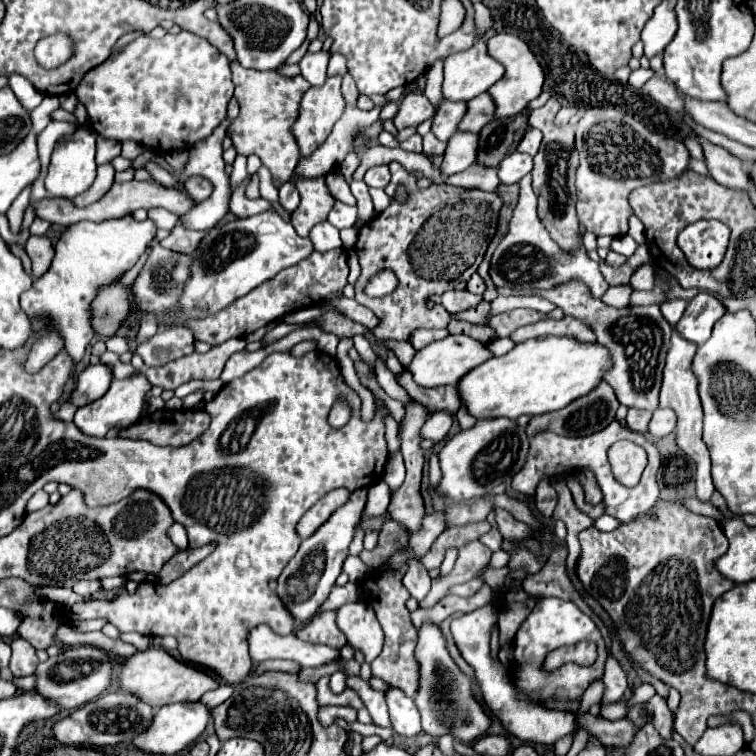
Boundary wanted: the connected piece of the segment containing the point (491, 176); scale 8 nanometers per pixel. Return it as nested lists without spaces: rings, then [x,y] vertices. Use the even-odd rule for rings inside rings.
[[[472,164],[470,168],[466,168],[460,174],[450,176],[446,182],[452,186],[460,186],[460,188],[482,188],[482,190],[496,190],[500,180],[496,176],[496,168],[490,166],[478,166]]]

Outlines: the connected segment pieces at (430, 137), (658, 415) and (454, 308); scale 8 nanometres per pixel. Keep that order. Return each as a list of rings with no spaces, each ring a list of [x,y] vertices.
[[[426,134],[424,136],[424,152],[428,152],[428,154],[442,154],[444,150],[446,150],[446,144],[438,142],[434,138],[434,134]]]
[[[658,408],[650,420],[650,434],[654,436],[666,436],[670,432],[674,432],[676,426],[676,414],[670,408]]]
[[[446,292],[442,296],[438,296],[438,302],[442,302],[442,306],[450,312],[456,314],[460,310],[468,310],[468,292]]]

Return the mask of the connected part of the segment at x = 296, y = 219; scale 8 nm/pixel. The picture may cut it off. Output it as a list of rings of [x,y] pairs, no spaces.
[[[324,178],[296,182],[296,188],[302,200],[300,200],[300,206],[292,212],[292,226],[300,236],[308,236],[312,226],[326,220],[336,200],[328,192]]]

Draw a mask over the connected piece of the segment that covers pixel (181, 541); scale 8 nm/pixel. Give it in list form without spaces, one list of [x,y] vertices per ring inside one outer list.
[[[178,522],[172,524],[172,528],[168,530],[168,536],[172,538],[172,542],[178,546],[178,548],[186,548],[188,546],[188,538],[186,538],[186,530],[184,526]]]

